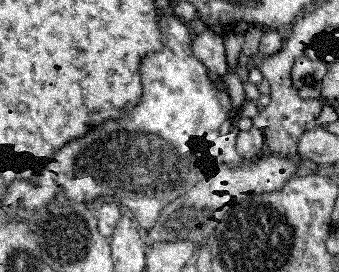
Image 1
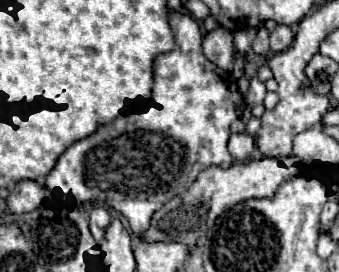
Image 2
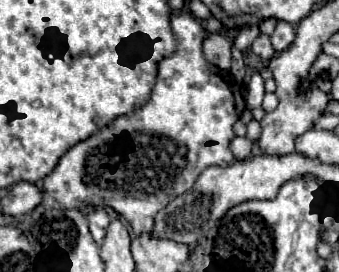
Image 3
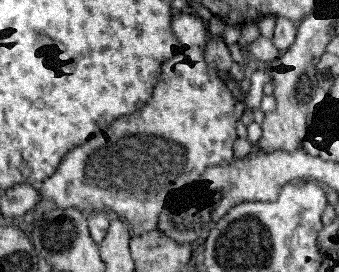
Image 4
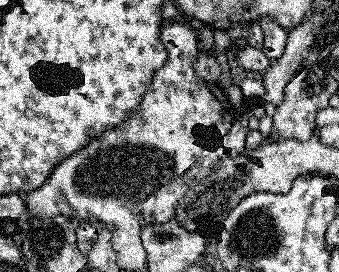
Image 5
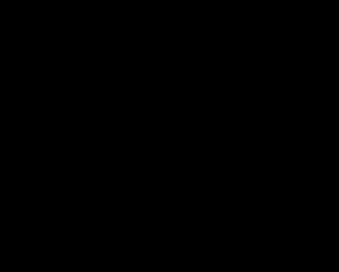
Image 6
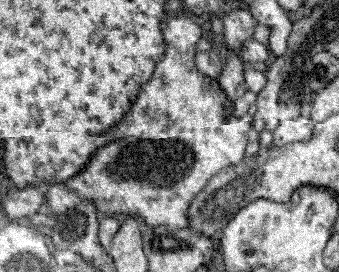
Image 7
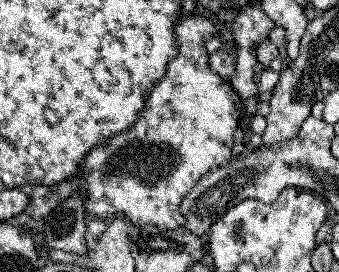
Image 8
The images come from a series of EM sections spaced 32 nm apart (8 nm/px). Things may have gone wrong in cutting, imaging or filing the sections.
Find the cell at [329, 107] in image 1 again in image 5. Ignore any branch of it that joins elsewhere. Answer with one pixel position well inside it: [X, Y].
[325, 117]

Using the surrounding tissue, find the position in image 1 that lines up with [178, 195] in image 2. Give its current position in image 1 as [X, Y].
[187, 192]

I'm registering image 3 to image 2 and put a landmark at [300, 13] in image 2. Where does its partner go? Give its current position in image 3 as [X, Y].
[300, 13]

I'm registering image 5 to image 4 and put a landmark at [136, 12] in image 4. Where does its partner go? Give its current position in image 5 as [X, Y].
[124, 21]

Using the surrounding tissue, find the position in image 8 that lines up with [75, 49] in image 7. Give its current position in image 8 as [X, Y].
[88, 48]

